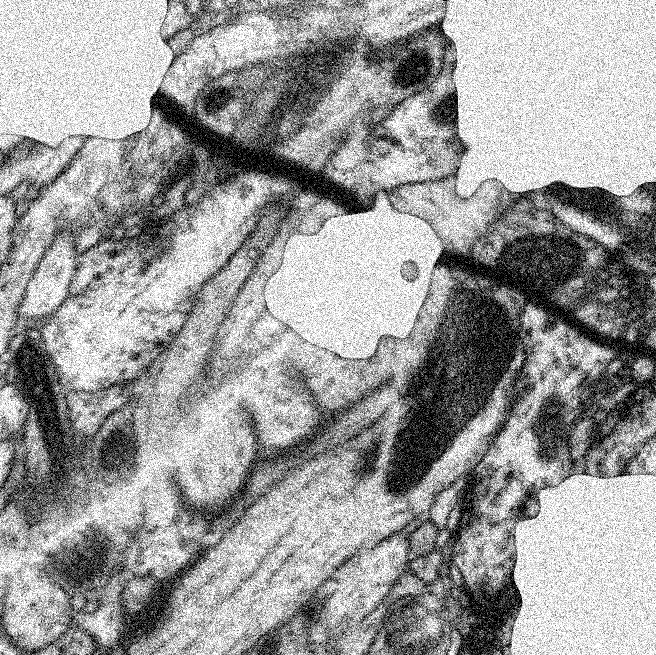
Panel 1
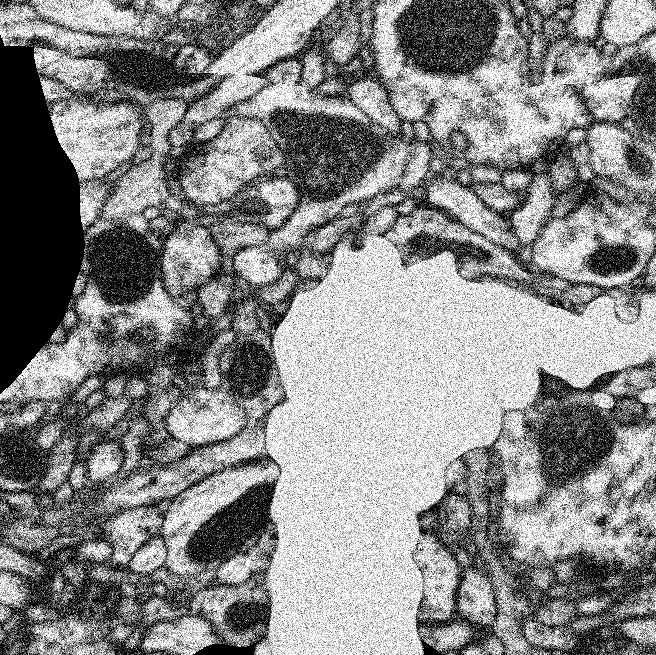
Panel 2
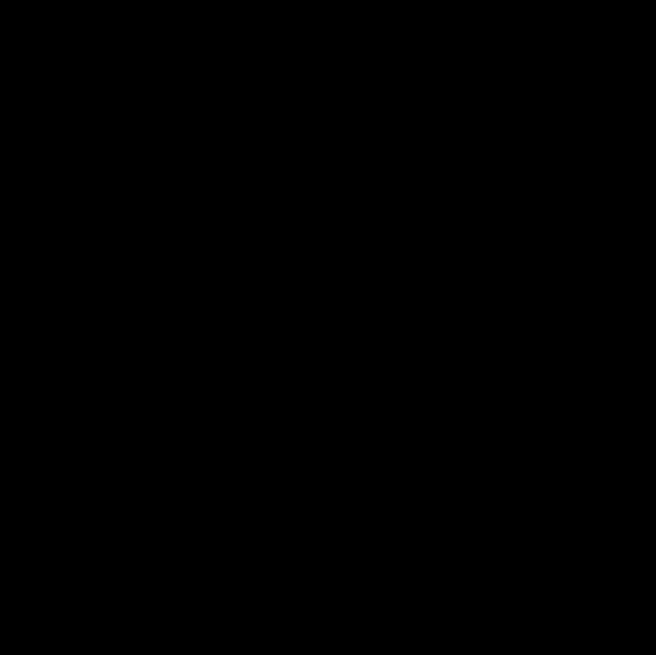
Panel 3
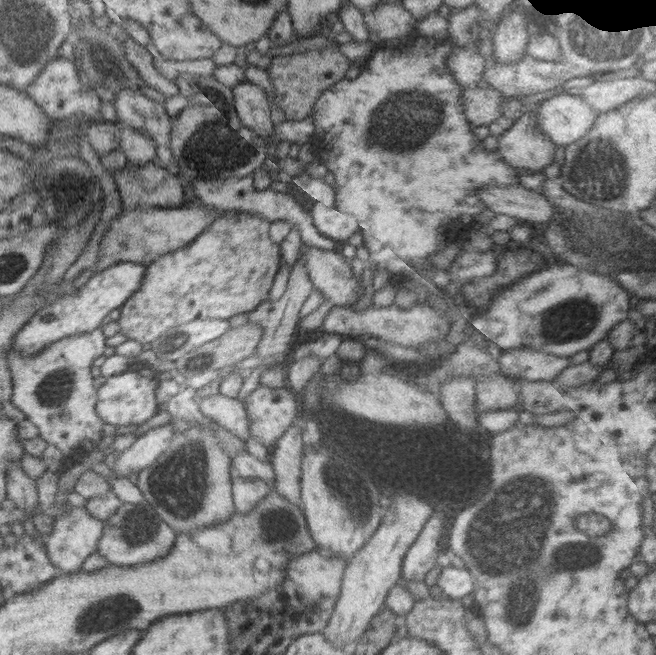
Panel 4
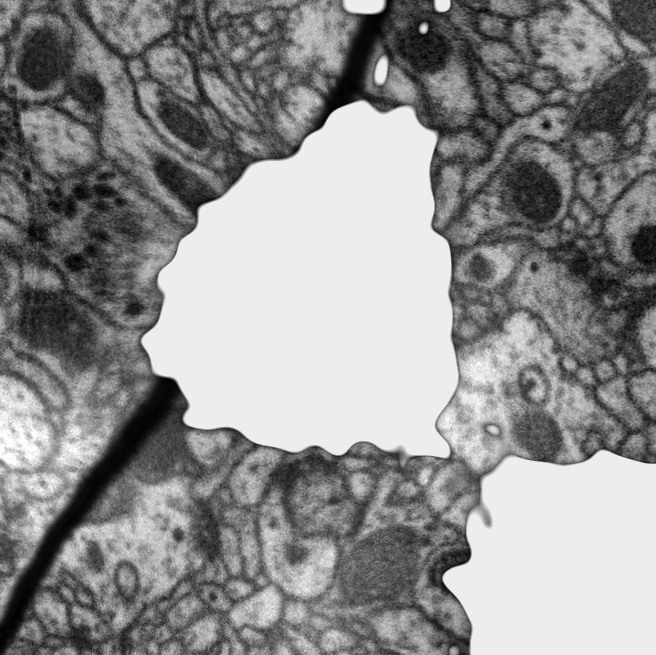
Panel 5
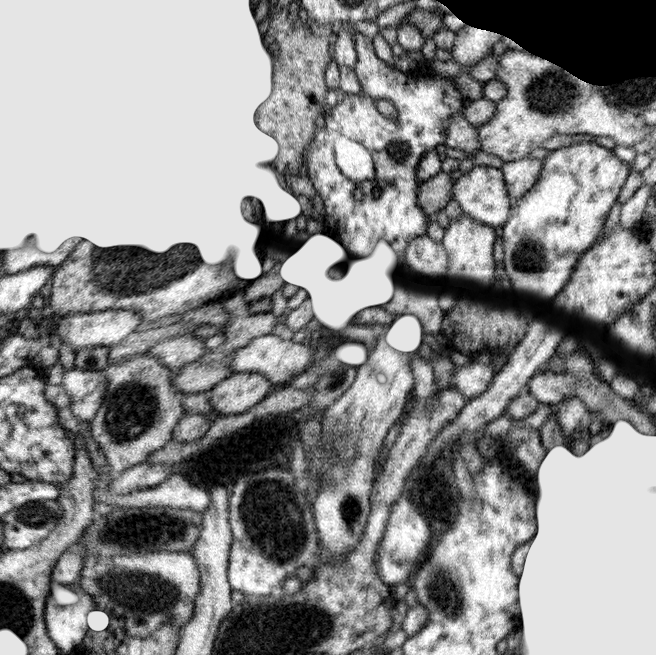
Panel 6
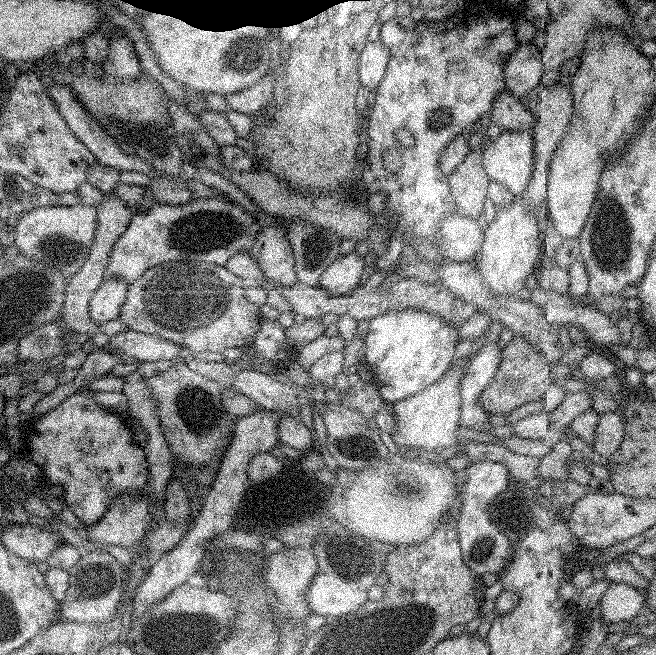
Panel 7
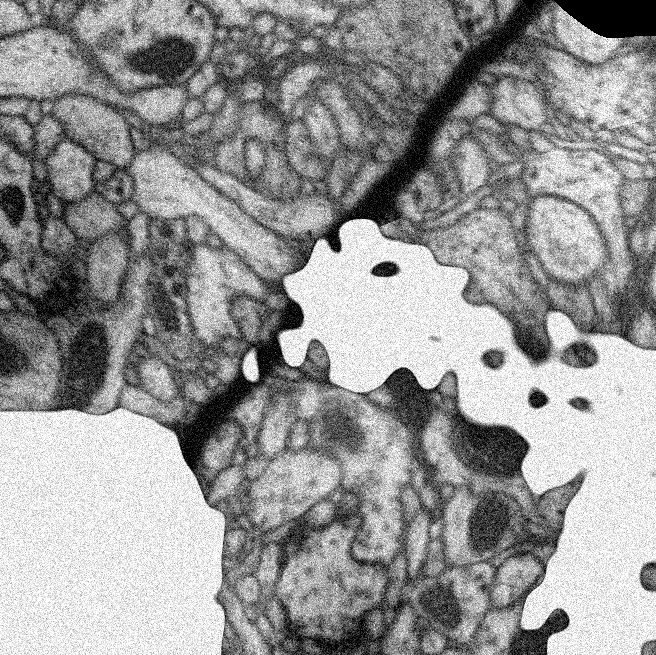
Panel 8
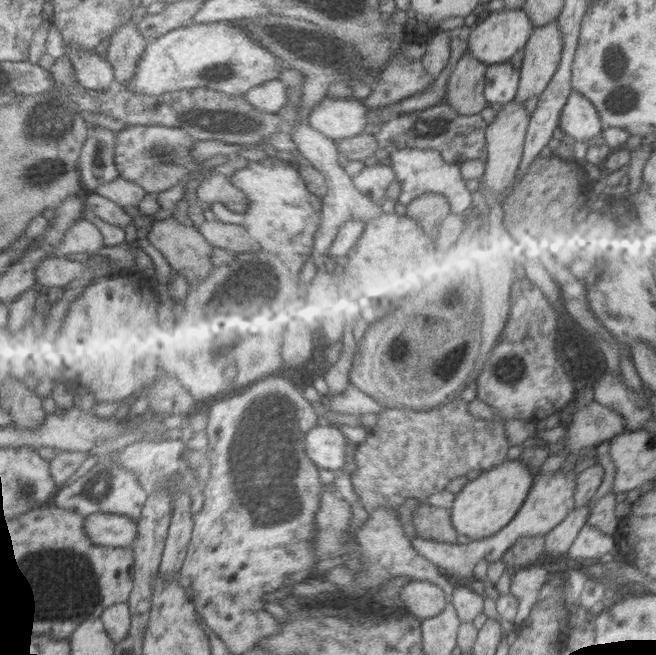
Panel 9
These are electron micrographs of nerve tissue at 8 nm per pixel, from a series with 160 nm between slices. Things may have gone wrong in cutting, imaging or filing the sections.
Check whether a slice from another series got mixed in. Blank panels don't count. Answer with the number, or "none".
1

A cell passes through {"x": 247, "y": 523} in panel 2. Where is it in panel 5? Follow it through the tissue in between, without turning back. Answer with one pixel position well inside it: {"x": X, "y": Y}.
{"x": 58, "y": 144}

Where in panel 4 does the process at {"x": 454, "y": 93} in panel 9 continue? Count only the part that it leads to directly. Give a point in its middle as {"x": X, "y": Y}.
{"x": 482, "y": 102}

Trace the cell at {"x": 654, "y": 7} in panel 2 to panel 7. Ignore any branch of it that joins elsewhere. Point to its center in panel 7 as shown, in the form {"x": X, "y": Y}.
{"x": 512, "y": 159}

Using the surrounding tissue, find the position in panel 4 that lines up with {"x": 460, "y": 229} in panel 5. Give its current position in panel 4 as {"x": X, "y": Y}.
{"x": 269, "y": 203}

